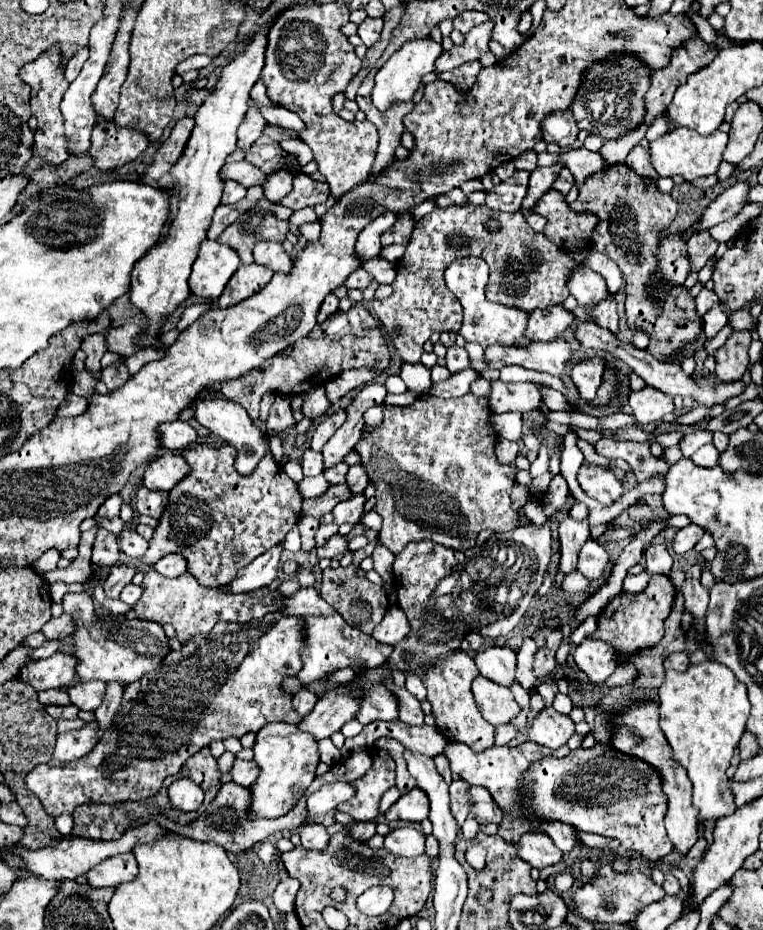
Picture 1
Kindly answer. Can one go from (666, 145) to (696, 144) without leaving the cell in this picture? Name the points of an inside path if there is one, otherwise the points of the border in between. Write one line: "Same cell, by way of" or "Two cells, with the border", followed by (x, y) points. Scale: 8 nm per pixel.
Same cell, by way of (681, 145)

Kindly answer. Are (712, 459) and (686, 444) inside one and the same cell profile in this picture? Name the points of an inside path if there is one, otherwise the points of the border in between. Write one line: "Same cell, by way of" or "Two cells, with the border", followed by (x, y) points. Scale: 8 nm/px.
Two cells, with the border (690, 458), (698, 449), (701, 449), (704, 445), (707, 445), (708, 443), (712, 442)

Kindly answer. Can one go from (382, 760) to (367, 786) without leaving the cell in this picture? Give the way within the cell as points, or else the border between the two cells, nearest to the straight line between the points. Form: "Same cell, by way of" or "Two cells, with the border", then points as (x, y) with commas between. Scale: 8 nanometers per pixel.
Same cell, by way of (375, 784)

